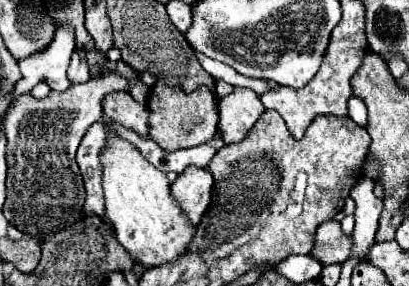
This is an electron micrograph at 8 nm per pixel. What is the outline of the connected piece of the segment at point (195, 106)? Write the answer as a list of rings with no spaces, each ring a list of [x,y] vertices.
[[[157,81],[157,85],[149,93],[147,107],[149,107],[151,139],[165,151],[177,151],[177,149],[207,143],[209,139],[213,139],[217,131],[219,105],[213,91],[205,85],[199,85],[195,91],[185,93],[179,87],[169,87],[167,83]]]

